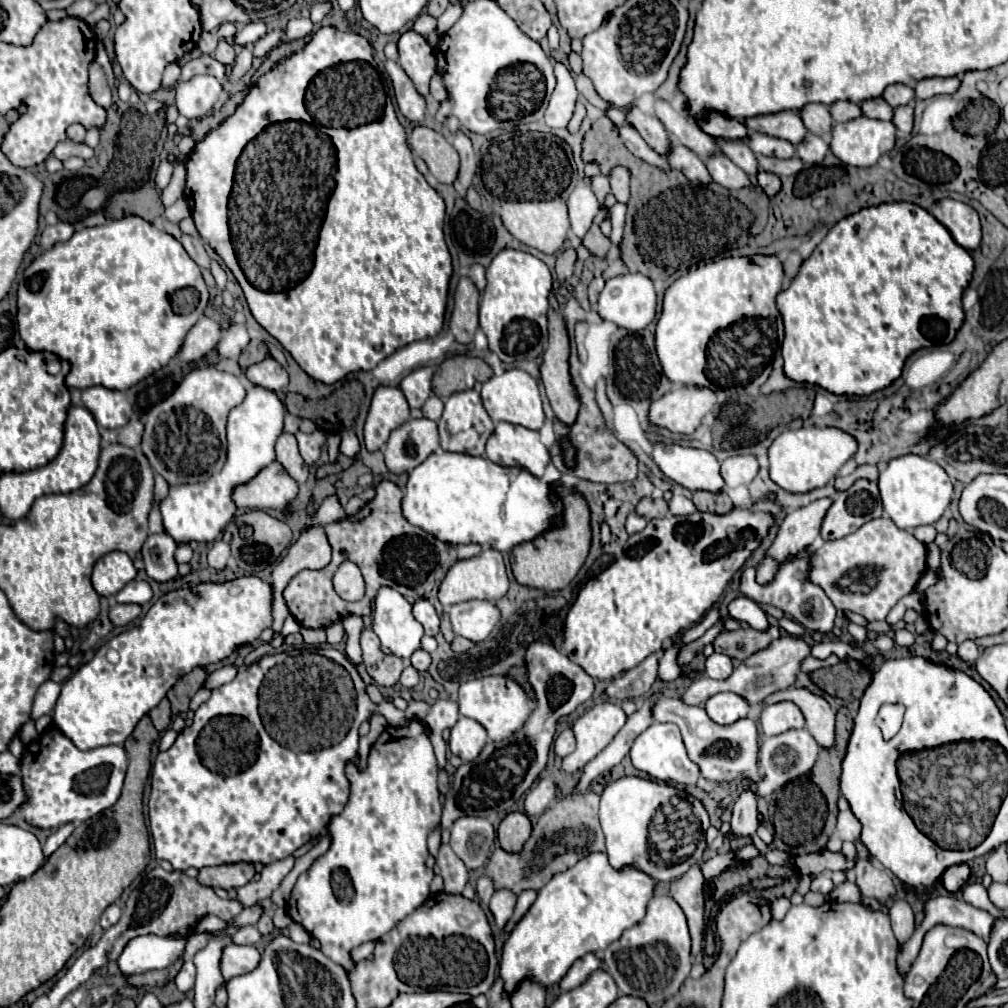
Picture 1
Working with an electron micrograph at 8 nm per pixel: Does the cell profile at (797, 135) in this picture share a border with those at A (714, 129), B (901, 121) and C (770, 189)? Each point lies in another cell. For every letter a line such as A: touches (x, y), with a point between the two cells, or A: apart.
A: touches (746, 126)
B: apart
C: apart

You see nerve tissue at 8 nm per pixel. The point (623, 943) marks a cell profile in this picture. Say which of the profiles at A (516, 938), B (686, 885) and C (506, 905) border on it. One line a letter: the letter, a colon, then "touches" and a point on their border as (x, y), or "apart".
A: touches (629, 927)
B: touches (686, 921)
C: apart

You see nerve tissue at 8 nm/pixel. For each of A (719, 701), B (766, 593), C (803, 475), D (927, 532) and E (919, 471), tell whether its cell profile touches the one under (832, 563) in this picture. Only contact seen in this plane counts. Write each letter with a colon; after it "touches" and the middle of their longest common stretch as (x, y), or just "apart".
A: apart
B: touches (819, 585)
C: apart
D: touches (916, 538)
E: touches (895, 523)

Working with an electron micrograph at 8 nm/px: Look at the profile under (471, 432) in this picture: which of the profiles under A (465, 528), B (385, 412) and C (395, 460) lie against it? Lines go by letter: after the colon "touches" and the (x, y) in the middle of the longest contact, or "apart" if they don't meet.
A: touches (461, 453)
B: apart
C: touches (438, 434)

